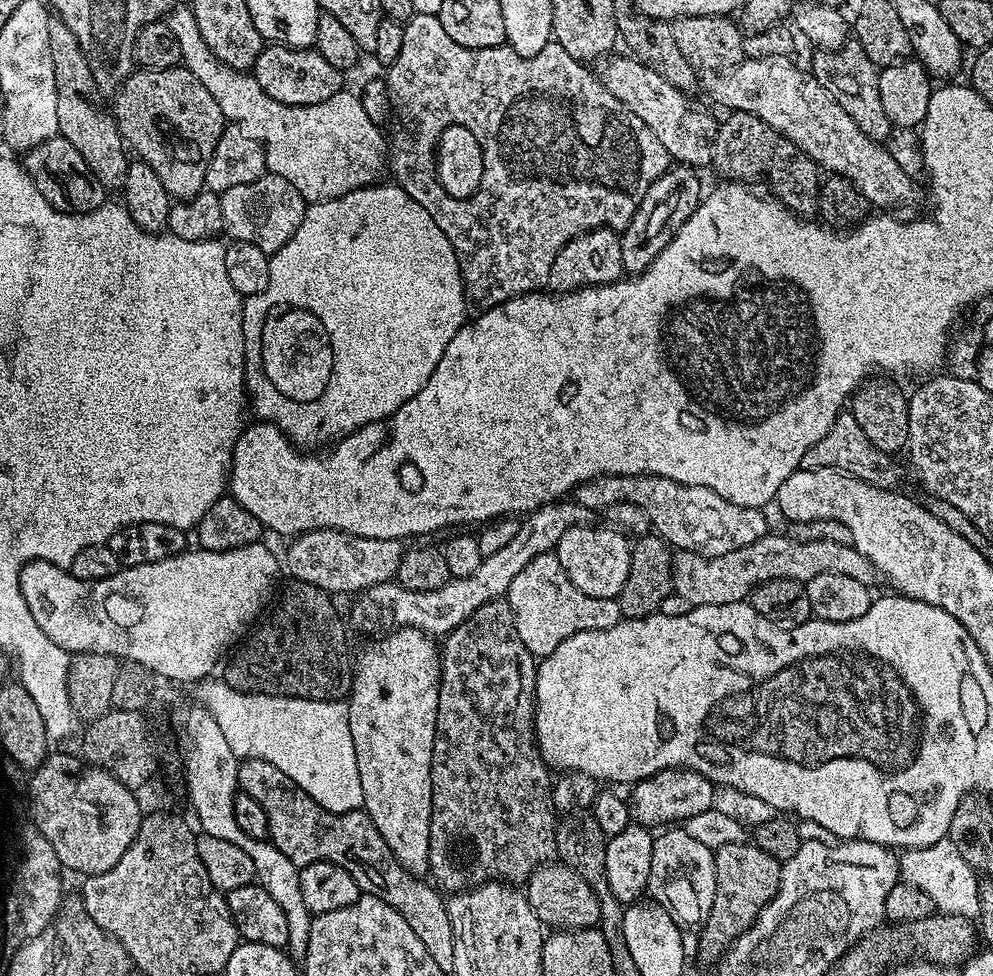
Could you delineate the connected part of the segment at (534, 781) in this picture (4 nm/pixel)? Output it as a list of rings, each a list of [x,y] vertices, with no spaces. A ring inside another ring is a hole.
[[[504,598],[478,606],[466,622],[443,637],[438,718],[432,751],[428,867],[431,879],[445,893],[466,892],[477,884],[497,878],[504,882],[527,881],[542,858],[555,853],[558,816],[550,795],[554,780],[552,776],[548,777],[550,768],[541,759],[534,731],[537,667],[537,657],[532,656],[522,638],[518,638],[514,610],[510,610]]]

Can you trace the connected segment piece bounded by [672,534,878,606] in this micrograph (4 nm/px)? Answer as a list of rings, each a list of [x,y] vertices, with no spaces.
[[[769,534],[758,538],[742,550],[730,550],[718,558],[706,558],[702,554],[677,551],[672,557],[673,593],[691,604],[738,604],[747,601],[752,591],[762,582],[774,578],[790,578],[807,582],[818,574],[846,574],[854,582],[869,586],[878,580],[876,567],[859,552],[851,542],[840,540],[791,540],[788,536]]]

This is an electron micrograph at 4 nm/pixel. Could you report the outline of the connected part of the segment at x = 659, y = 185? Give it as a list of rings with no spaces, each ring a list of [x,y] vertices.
[[[676,164],[661,174],[646,190],[634,218],[620,232],[620,245],[622,246],[622,262],[624,271],[628,274],[645,272],[666,250],[666,246],[676,237],[676,232],[694,214],[702,199],[700,180],[697,169],[689,168],[687,164]]]

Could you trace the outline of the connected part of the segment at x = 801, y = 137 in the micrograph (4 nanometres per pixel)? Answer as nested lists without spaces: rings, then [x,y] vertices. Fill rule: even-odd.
[[[771,56],[770,58],[762,58],[761,60],[754,60],[751,58],[745,58],[740,61],[739,64],[734,68],[730,68],[721,71],[708,84],[708,92],[717,100],[718,103],[724,107],[724,110],[731,110],[733,112],[749,112],[754,114],[758,118],[762,118],[762,122],[769,124],[774,130],[778,130],[786,138],[790,138],[790,142],[794,142],[800,147],[810,157],[815,164],[817,164],[825,173],[834,176],[844,176],[850,181],[859,192],[861,192],[864,197],[869,202],[869,205],[876,210],[892,210],[895,204],[904,204],[912,196],[912,184],[914,184],[913,177],[906,174],[906,170],[902,170],[902,166],[898,166],[898,162],[894,162],[894,158],[890,153],[888,153],[887,147],[883,143],[871,140],[866,134],[862,134],[862,130],[858,130],[858,126],[854,123],[854,118],[850,118],[850,114],[846,114],[846,110],[842,110],[842,106],[838,106],[838,102],[834,102],[834,98],[826,91],[818,81],[816,81],[815,76],[812,75],[811,71],[802,69],[797,66],[797,64],[792,63],[791,60],[782,58],[781,56]]]

